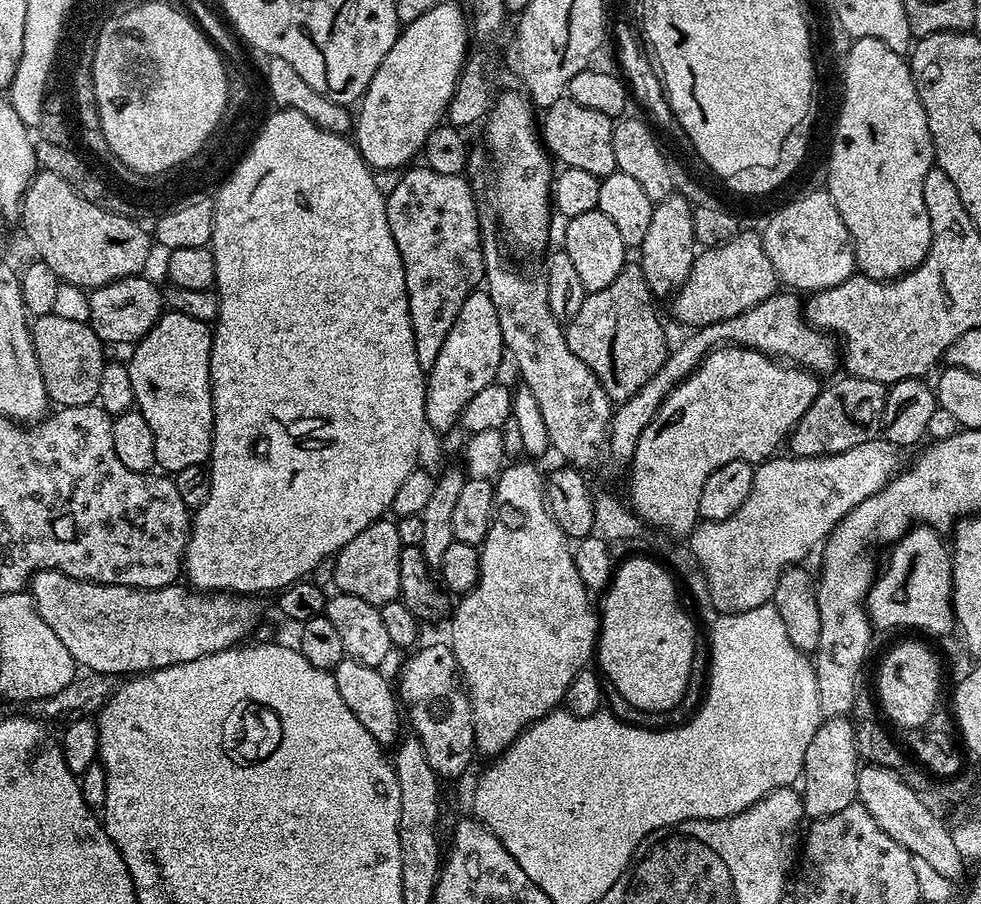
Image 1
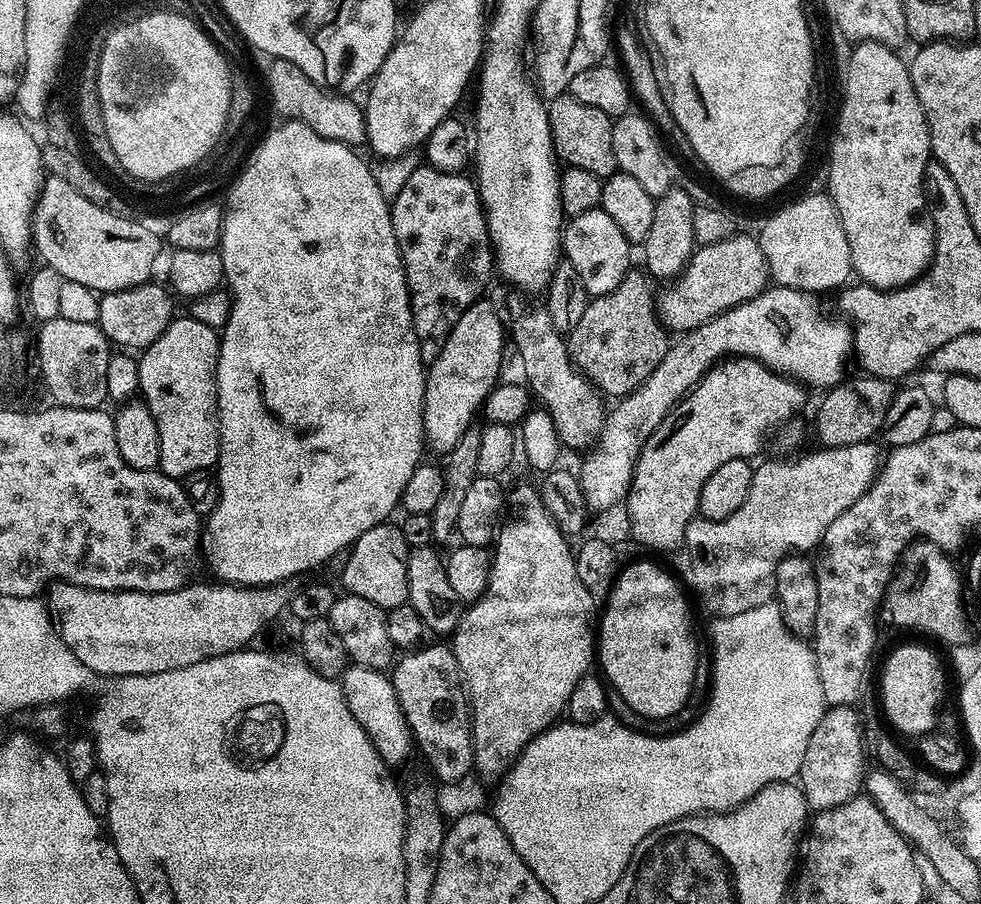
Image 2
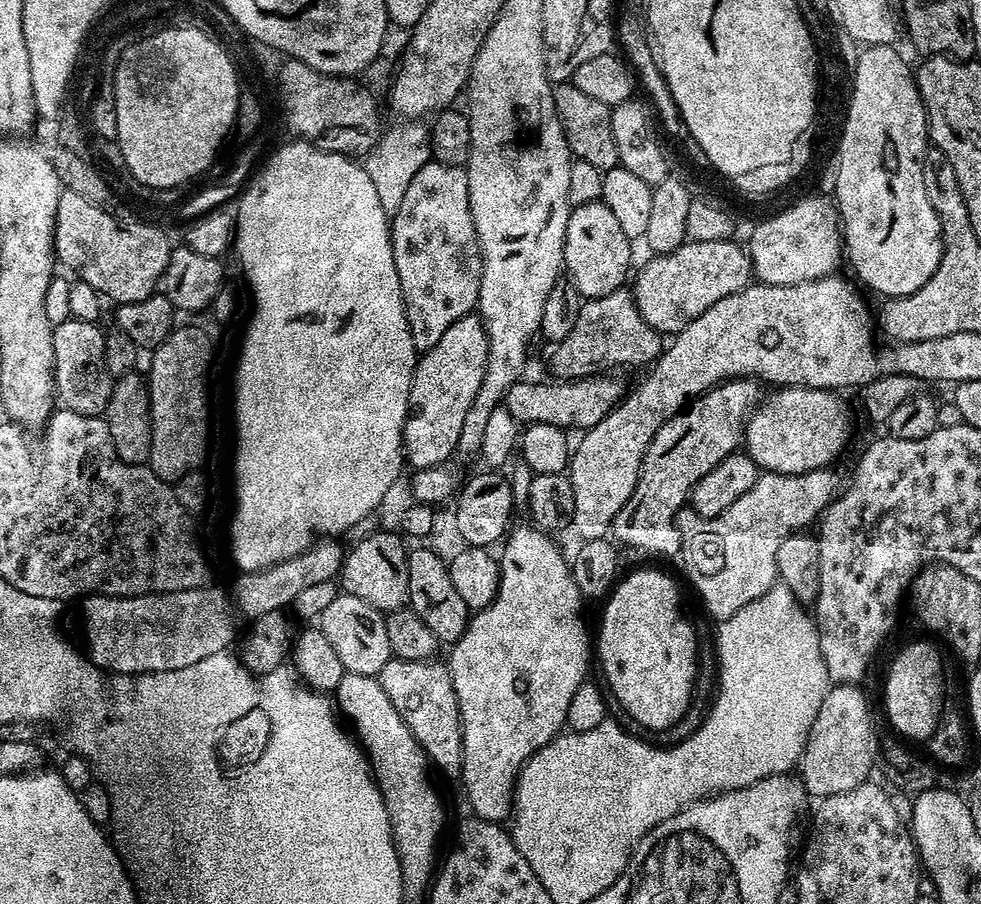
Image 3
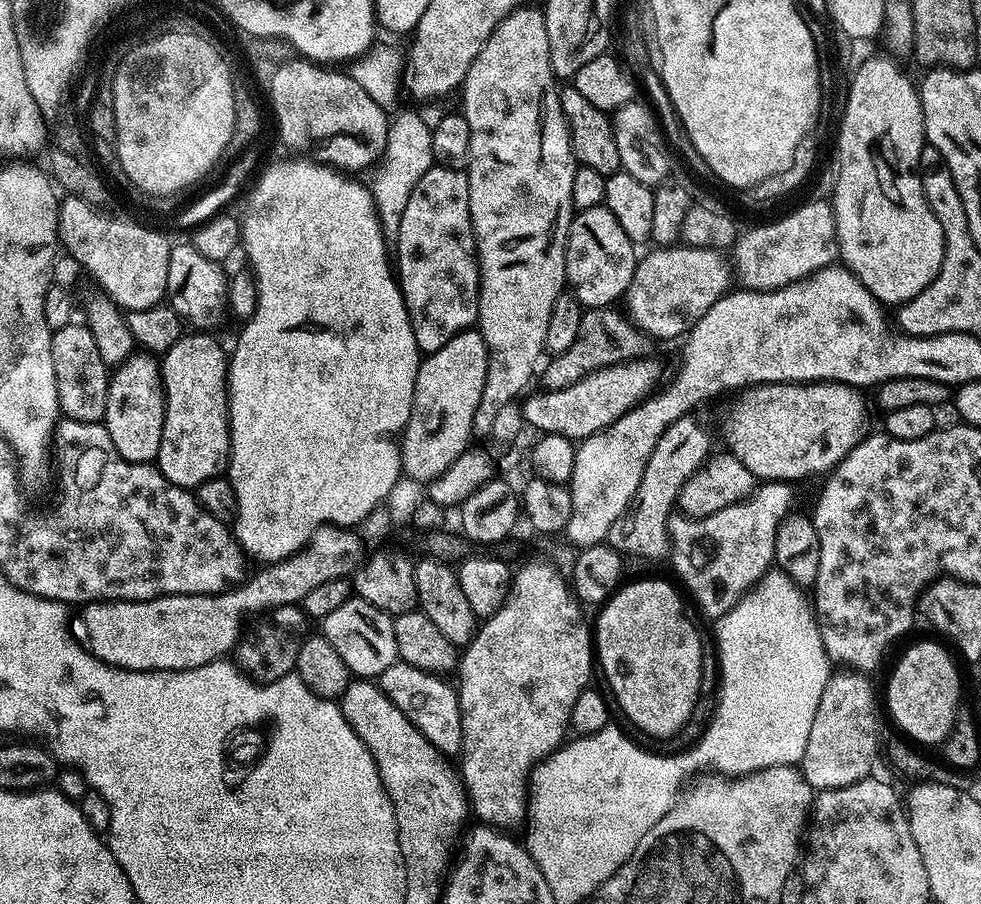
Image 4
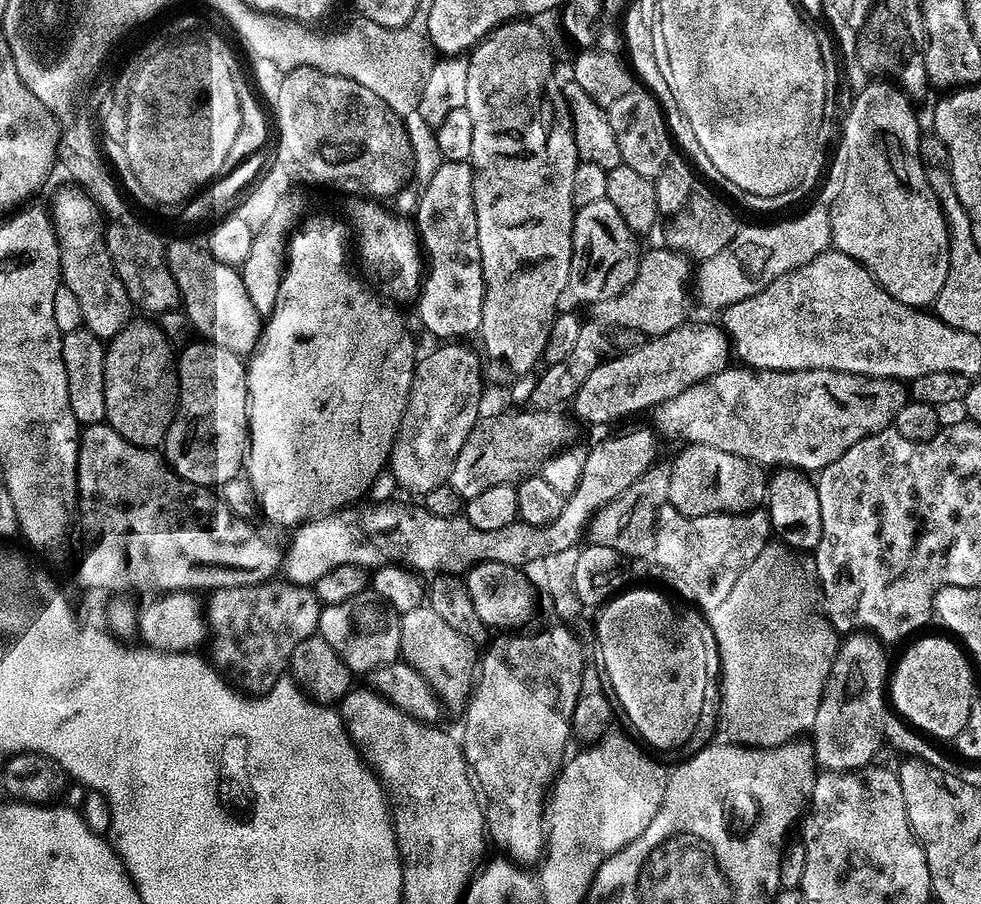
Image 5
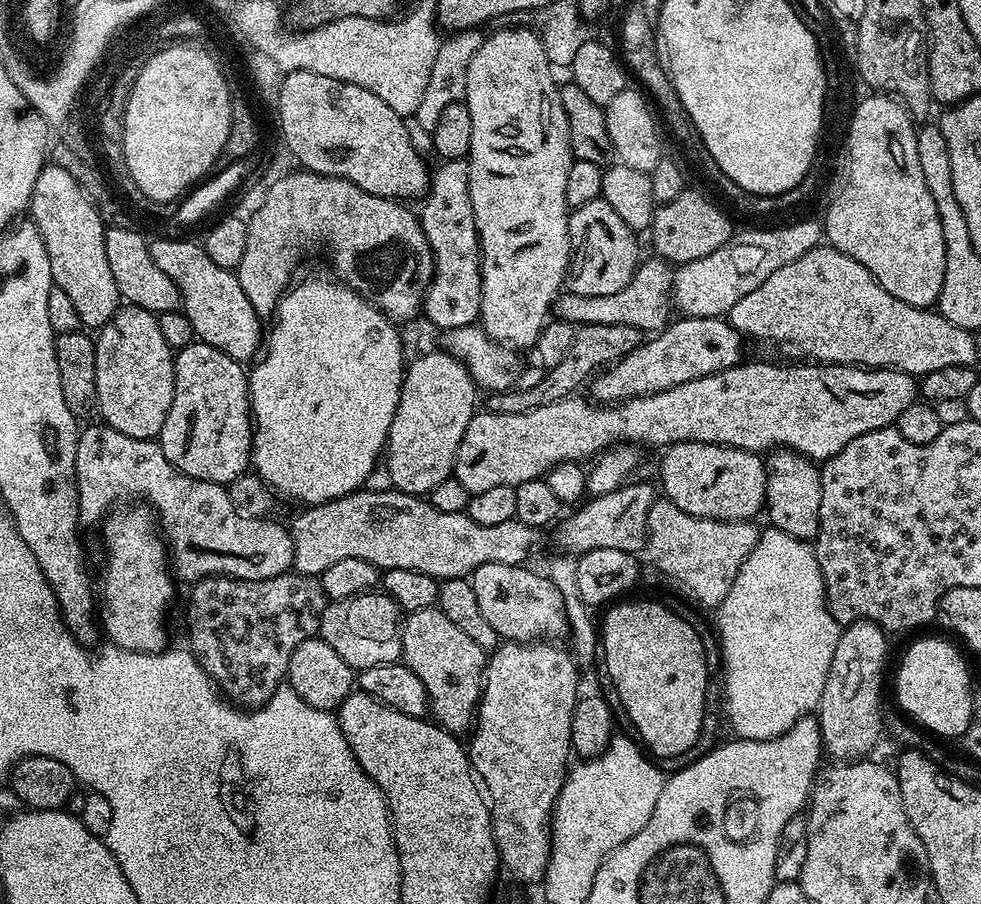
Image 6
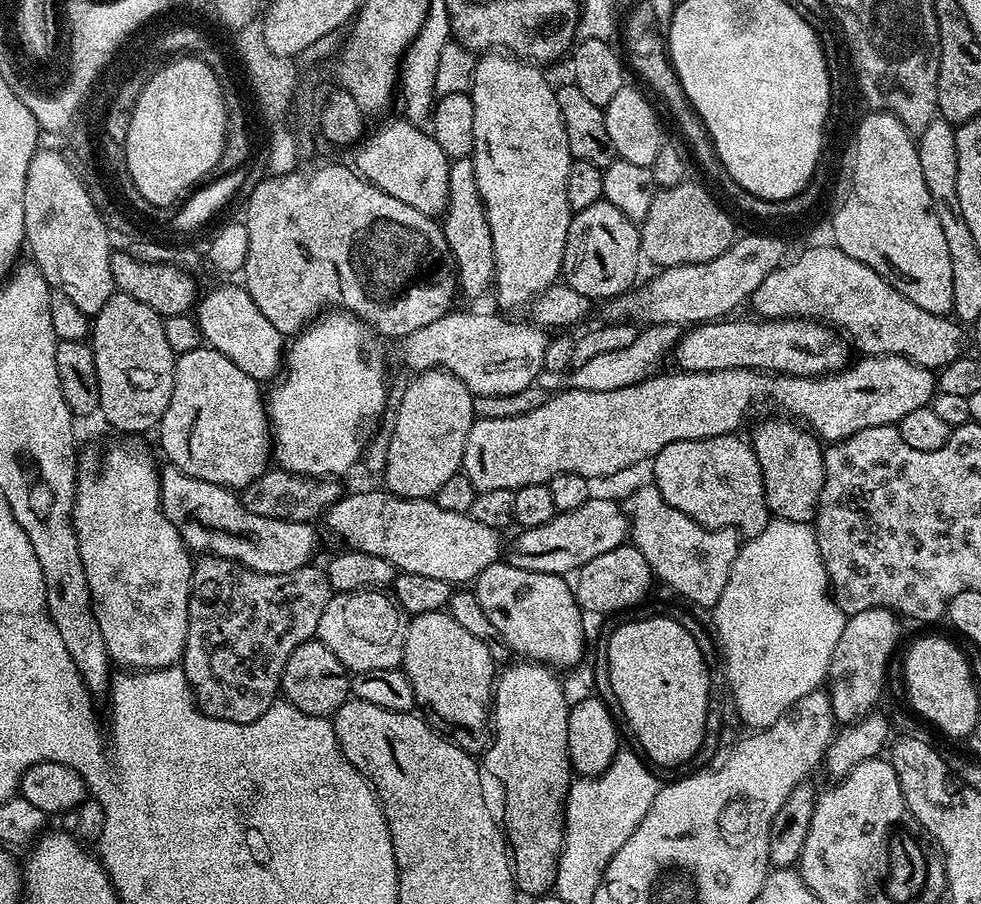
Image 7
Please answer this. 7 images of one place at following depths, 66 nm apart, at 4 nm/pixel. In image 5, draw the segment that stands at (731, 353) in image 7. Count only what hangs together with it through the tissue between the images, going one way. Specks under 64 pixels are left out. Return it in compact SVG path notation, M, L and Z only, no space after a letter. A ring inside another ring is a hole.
M685 322L680 327L670 330L661 336L653 336L645 339L643 342L637 343L636 347L629 348L609 359L604 360L598 366L594 366L594 370L590 370L590 374L586 374L586 382L582 382L582 386L576 391L576 395L570 401L570 407L576 411L576 416L580 420L585 420L588 424L608 424L611 420L620 420L623 416L632 416L635 412L644 412L647 408L663 406L676 396L682 394L688 388L693 388L695 384L701 384L707 379L711 379L717 372L725 367L724 362L728 356L730 358L730 344L726 339L725 333L719 327L711 328L708 324L692 324L693 322Z

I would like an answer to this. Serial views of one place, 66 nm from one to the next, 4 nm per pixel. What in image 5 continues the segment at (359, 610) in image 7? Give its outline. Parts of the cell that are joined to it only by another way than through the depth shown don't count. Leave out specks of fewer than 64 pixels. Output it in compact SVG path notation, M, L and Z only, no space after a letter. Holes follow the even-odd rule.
M357 598L320 609L318 634L346 662L353 674L370 674L375 668L397 663L400 656L400 616L372 598Z

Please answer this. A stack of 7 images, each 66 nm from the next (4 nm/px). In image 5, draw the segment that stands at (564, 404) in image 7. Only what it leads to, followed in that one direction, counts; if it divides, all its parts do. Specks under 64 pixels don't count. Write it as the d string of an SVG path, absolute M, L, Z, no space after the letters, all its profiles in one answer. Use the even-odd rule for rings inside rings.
M735 366L736 368L729 370L721 370L717 372L711 379L705 380L701 384L695 384L693 388L688 388L682 394L669 400L663 405L660 416L659 431L665 432L668 436L681 436L684 442L688 444L705 444L706 446L714 446L718 450L726 450L726 454L738 454L742 458L746 458L752 464L759 464L768 470L795 468L805 474L819 474L826 466L830 466L830 462L834 462L838 458L842 458L842 454L846 454L846 450L850 450L850 446L854 446L854 442L862 442L862 438L872 436L876 432L880 432L883 428L889 427L896 419L896 410L898 407L898 399L896 400L896 392L891 383L882 380L878 376L859 376L858 374L846 374L838 370L802 370L801 372L771 372L770 370L755 370L747 366ZM520 410L517 416L485 416L476 421L470 430L458 458L454 458L454 470L450 470L447 487L459 494L461 501L473 500L482 490L499 484L516 484L531 476L544 463L547 456L557 451L561 443L560 432L552 428L552 420L544 410Z

